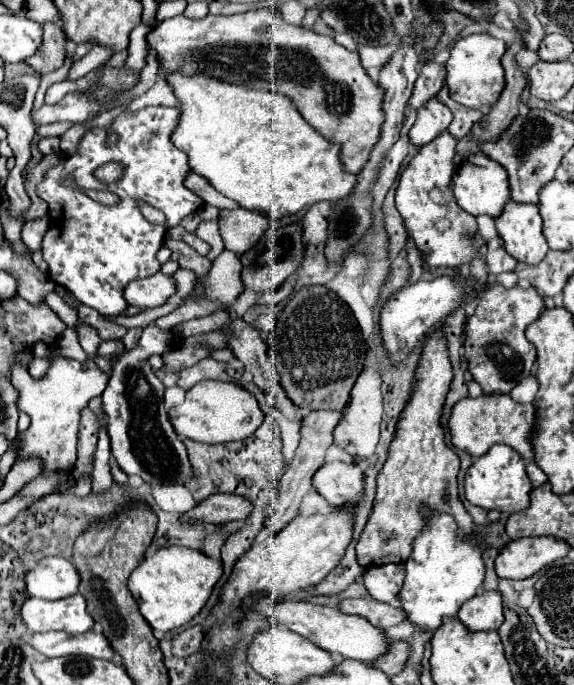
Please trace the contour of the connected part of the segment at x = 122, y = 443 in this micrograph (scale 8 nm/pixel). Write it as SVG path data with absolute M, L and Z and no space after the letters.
M149 324L143 330L137 348L119 354L117 362L113 364L109 384L101 394L115 462L125 474L139 476L147 484L187 484L191 478L195 478L193 466L187 458L187 448L179 440L165 410L165 386L151 372L149 364L145 364L151 354L165 354L171 346L171 340L173 336L169 332Z

